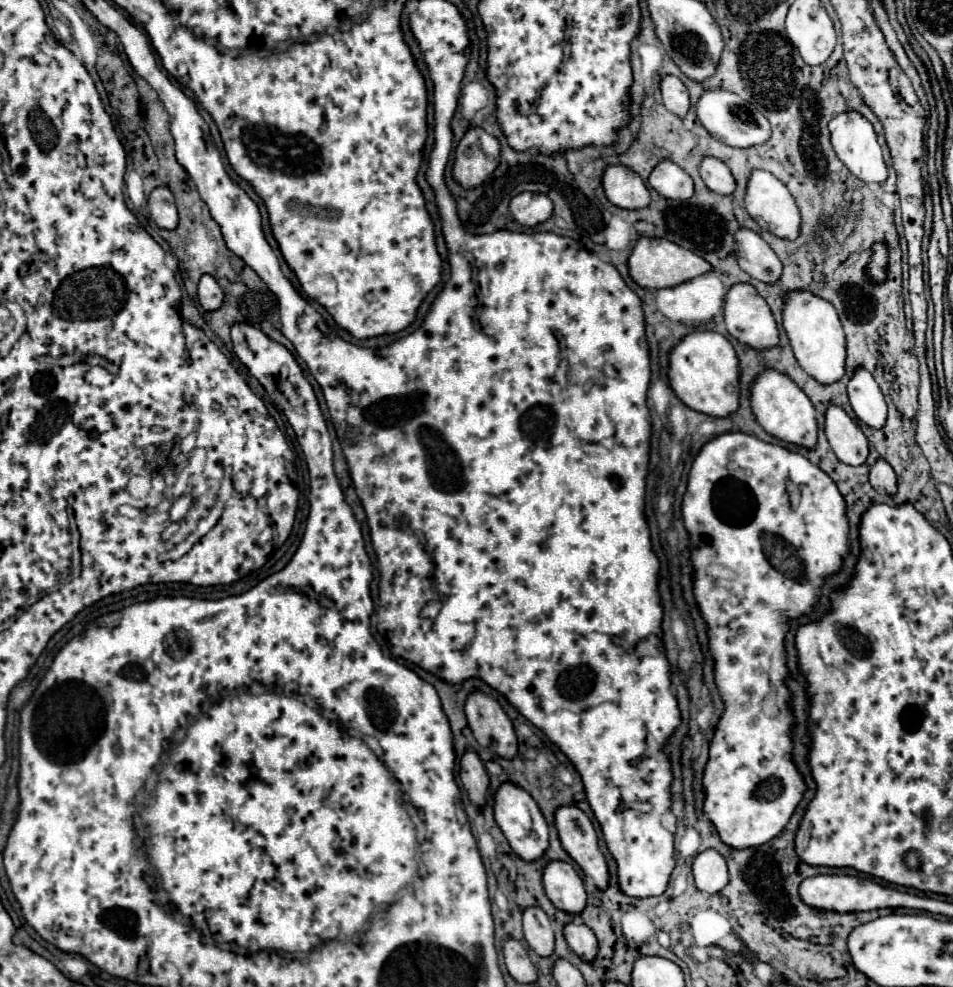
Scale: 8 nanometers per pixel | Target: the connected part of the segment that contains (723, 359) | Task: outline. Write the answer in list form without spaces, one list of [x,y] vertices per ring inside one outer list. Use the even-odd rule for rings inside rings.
[[[697,330],[683,336],[669,354],[667,378],[677,398],[697,412],[709,416],[729,416],[739,406],[739,360],[735,358],[731,342],[719,332]]]

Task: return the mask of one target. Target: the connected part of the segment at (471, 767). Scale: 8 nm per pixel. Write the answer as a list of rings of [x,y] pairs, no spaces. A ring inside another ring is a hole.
[[[467,750],[461,756],[459,778],[461,778],[463,788],[469,794],[469,800],[475,806],[483,806],[485,804],[485,794],[487,794],[487,788],[489,788],[489,776],[483,768],[481,758],[473,750]]]

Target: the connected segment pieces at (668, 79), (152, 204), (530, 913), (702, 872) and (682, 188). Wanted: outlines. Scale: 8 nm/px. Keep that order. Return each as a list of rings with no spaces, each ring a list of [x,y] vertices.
[[[663,76],[661,78],[661,84],[659,84],[659,90],[661,90],[661,98],[663,98],[663,106],[677,114],[677,116],[685,116],[687,110],[689,110],[689,94],[687,94],[687,88],[685,84],[677,78],[677,76]]]
[[[167,186],[155,188],[149,194],[149,212],[159,228],[165,228],[165,230],[177,228],[177,208],[175,208],[173,194]]]
[[[529,906],[523,910],[523,934],[529,948],[539,956],[549,956],[553,952],[555,936],[547,914],[539,906]]]
[[[705,850],[697,854],[693,860],[693,876],[701,892],[717,894],[729,882],[725,858],[717,850]]]
[[[661,160],[649,174],[651,188],[669,200],[687,200],[693,194],[693,180],[675,162]]]

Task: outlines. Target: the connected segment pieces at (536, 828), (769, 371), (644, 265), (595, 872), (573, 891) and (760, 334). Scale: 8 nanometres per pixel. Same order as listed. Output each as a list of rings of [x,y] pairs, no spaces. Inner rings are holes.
[[[503,782],[499,786],[499,790],[495,792],[495,804],[493,804],[493,814],[495,814],[495,822],[501,828],[501,832],[505,834],[509,846],[513,848],[515,854],[519,854],[523,860],[531,862],[535,858],[539,858],[547,846],[549,846],[549,828],[545,824],[545,818],[539,810],[539,806],[535,804],[535,800],[531,798],[531,794],[523,788],[519,788],[513,782]]]
[[[765,368],[761,374],[757,374],[753,384],[749,386],[749,400],[751,400],[751,410],[765,432],[797,446],[805,448],[815,446],[817,442],[815,408],[811,406],[807,394],[803,394],[803,390],[791,378],[787,378],[787,374],[775,368]]]
[[[639,238],[631,250],[627,266],[629,276],[641,288],[669,288],[699,274],[711,272],[711,264],[705,262],[701,256],[693,254],[691,250],[683,250],[681,246],[675,246],[675,242],[669,242],[665,238]]]
[[[559,806],[555,810],[555,828],[567,854],[595,880],[597,888],[605,890],[609,880],[607,862],[599,852],[597,832],[587,814],[577,806]]]
[[[551,860],[543,868],[543,886],[547,898],[561,910],[577,914],[585,908],[583,880],[569,862]]]
[[[745,282],[733,284],[725,298],[725,326],[733,338],[751,348],[775,346],[779,340],[773,314],[759,292]]]

